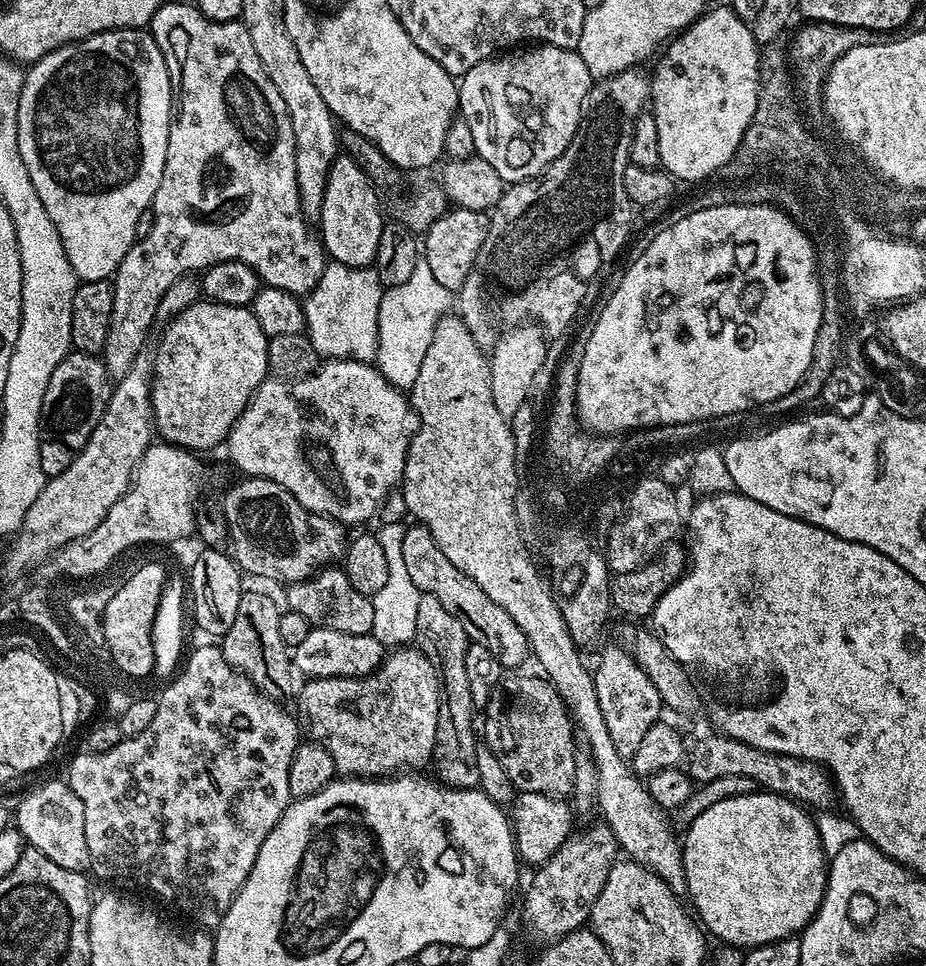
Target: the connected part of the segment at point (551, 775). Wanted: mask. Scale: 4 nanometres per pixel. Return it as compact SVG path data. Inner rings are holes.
M539 679L522 681L520 692L524 696L544 696L544 712L536 712L533 716L528 712L519 712L514 705L508 704L506 697L493 694L488 699L488 717L484 720L482 740L494 758L502 762L502 770L506 770L517 793L544 792L550 796L567 797L568 791L578 781L578 740L574 735L573 719L558 690L547 679Z

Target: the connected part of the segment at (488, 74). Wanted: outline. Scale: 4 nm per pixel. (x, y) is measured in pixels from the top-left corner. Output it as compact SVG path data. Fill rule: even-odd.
M541 43L523 50L508 50L478 62L458 80L459 115L474 133L476 155L481 156L506 182L530 180L564 153L580 125L584 99L592 89L594 77L579 51Z

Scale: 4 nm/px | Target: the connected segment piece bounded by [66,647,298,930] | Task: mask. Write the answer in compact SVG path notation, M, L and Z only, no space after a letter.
M219 647L216 648L196 648L192 653L187 653L186 659L183 661L182 667L171 677L170 682L163 686L164 693L158 696L156 700L156 713L150 726L146 726L146 730L142 730L142 734L137 736L129 736L121 740L120 743L115 744L110 750L105 752L89 752L85 751L84 756L76 756L68 764L68 776L66 775L66 783L70 786L70 790L74 790L74 794L78 794L78 798L82 802L82 810L86 814L86 846L90 846L90 854L94 858L104 856L104 860L117 872L120 876L128 876L133 872L142 883L148 884L153 880L156 885L153 886L152 892L156 896L161 896L164 900L169 900L172 904L177 904L184 912L189 912L194 919L197 920L199 927L204 930L214 930L220 924L220 919L226 914L226 910L232 904L232 900L236 897L236 893L240 891L242 885L246 882L246 878L250 874L250 870L254 866L254 862L258 858L258 850L262 850L262 842L266 842L266 838L270 834L270 830L274 830L274 826L280 821L284 811L288 808L290 803L290 762L292 755L296 753L298 747L298 739L296 740L296 724L298 728L298 720L295 715L292 716L283 707L283 703L277 702L272 697L264 694L263 691L251 679L244 675L243 672L238 671L234 666L230 666L230 662L226 662L223 651Z

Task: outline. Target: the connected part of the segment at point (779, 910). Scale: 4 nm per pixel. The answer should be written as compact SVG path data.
M757 790L742 794L739 798L718 802L716 808L720 812L720 933L715 936L715 939L747 950L757 948L760 944L781 940L787 936L796 936L798 932L798 928L796 930L796 908L798 911L804 912L803 919L805 921L813 920L816 917L816 911L820 909L821 902L824 901L824 890L828 887L826 853L823 844L820 843L820 829L817 821L811 820L797 801L779 792L769 790Z

